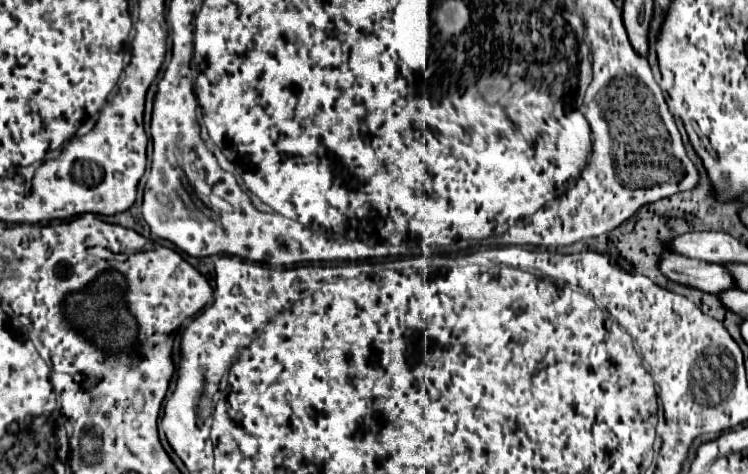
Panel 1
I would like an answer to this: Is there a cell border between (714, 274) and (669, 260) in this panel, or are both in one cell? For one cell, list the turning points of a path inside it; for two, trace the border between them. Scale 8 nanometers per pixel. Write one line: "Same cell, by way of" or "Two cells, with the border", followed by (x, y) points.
Same cell, by way of (692, 272)

